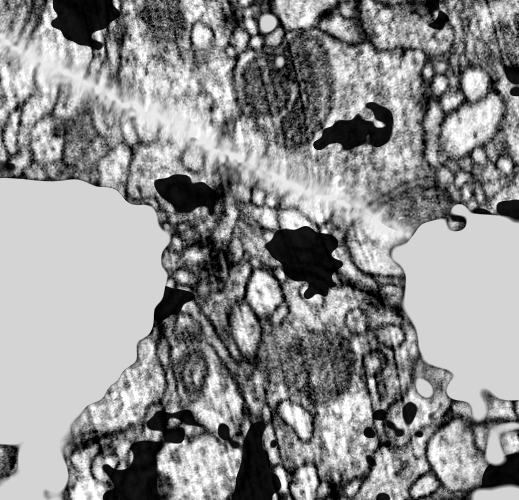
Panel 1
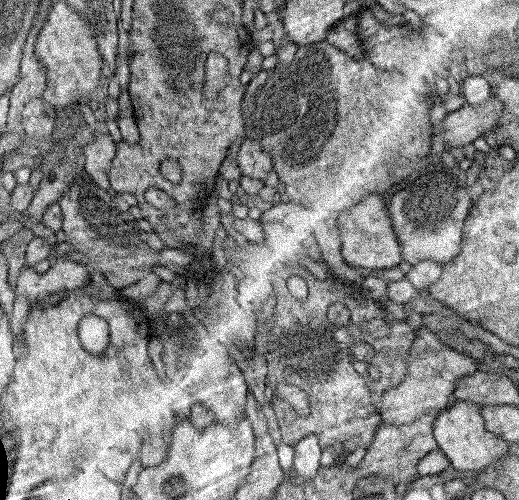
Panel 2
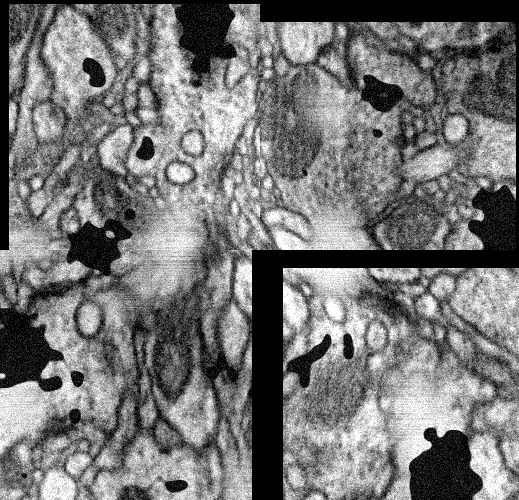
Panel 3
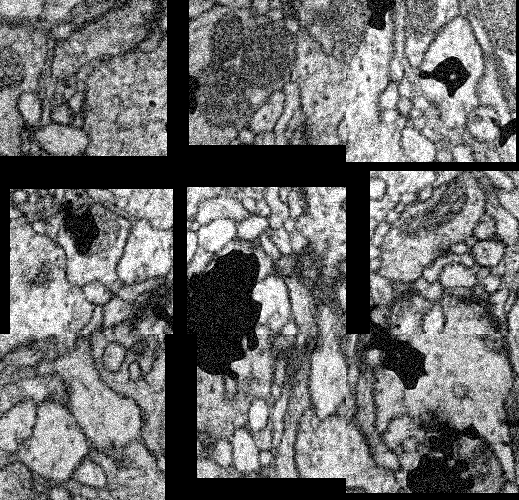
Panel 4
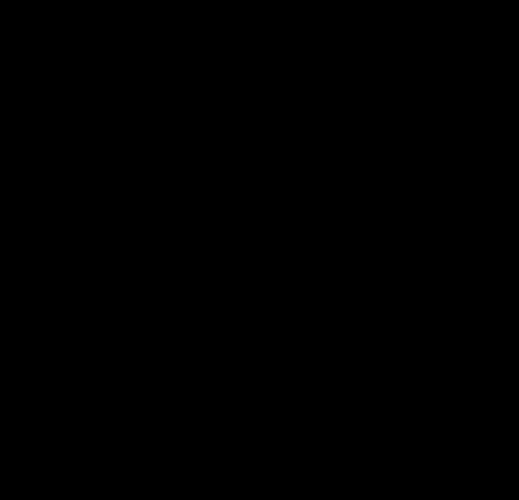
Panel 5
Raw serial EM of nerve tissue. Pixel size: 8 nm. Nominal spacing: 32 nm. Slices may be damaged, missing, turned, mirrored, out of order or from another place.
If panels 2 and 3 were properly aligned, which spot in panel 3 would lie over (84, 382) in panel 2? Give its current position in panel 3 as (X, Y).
(71, 358)

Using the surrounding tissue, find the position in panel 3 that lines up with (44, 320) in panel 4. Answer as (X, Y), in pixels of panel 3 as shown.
(498, 307)

